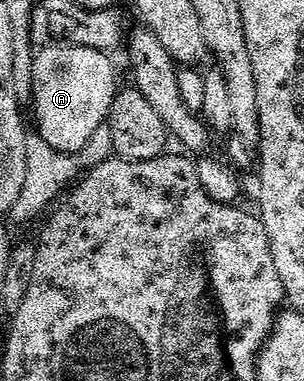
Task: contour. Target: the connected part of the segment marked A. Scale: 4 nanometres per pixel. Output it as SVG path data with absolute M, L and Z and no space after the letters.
M54 44L42 48L36 54L32 104L39 127L37 133L53 149L77 154L86 147L87 142L95 135L95 130L99 129L99 125L108 120L114 105L114 97L119 90L115 67L110 59L112 58L104 51L72 44Z

